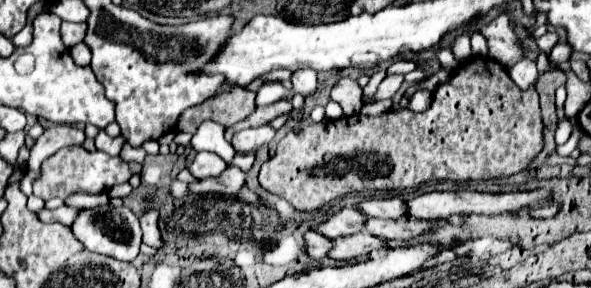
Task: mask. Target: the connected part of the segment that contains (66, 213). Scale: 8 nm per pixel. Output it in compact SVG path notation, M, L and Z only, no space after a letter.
M60 206L60 208L56 208L56 210L42 208L40 212L36 212L36 216L38 216L38 220L42 220L42 222L58 222L58 224L70 226L70 224L72 224L72 218L76 216L76 212L80 212L80 210L68 208L68 206Z

